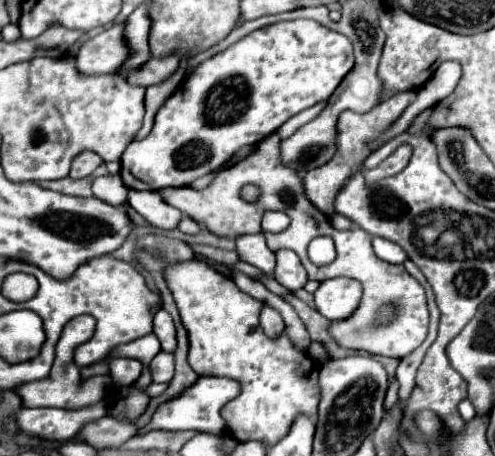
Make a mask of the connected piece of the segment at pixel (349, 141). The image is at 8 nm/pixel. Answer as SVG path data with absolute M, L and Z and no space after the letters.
M404 91L404 93L396 93L392 95L388 101L376 105L374 109L370 109L368 113L352 113L352 111L344 111L338 117L338 135L336 135L336 153L334 157L318 167L306 173L304 177L304 187L306 187L306 195L310 197L310 201L324 213L324 215L332 215L334 213L334 199L338 195L338 191L346 185L346 181L350 177L354 177L354 173L358 173L362 169L362 163L366 161L366 157L372 153L370 143L376 141L378 137L384 135L384 131L404 113L404 109L416 99L416 91Z

